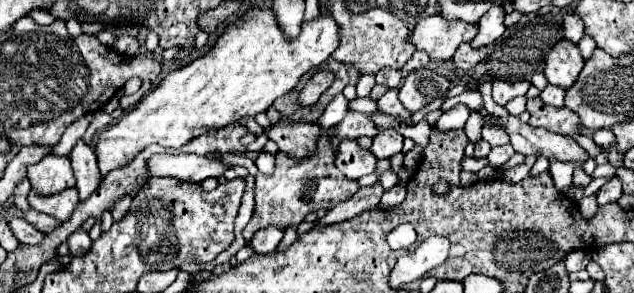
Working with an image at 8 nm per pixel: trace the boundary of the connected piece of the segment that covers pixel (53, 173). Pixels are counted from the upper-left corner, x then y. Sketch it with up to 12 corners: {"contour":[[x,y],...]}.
{"contour":[[67,156],[27,168],[31,190],[51,196],[75,186]]}

